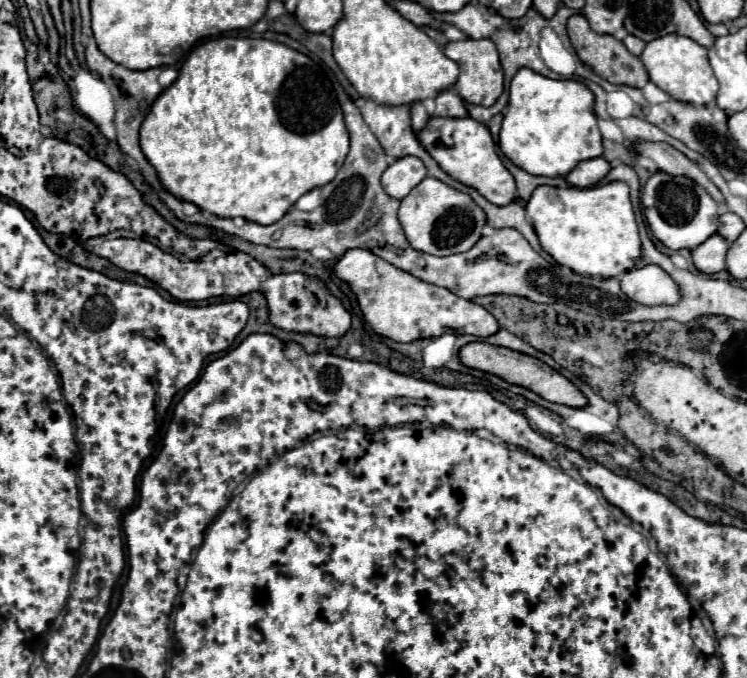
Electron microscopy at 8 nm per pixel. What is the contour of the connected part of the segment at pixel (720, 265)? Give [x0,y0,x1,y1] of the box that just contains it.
[693,235,729,275]

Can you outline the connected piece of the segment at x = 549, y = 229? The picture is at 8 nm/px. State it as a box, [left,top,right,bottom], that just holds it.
[525,181,641,279]

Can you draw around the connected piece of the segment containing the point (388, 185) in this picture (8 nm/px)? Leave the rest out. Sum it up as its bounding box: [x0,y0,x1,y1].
[381,157,427,199]

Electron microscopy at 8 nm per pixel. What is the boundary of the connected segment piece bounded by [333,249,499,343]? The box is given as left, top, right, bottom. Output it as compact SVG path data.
M349 249L335 261L335 277L345 281L353 295L359 299L359 309L363 321L381 337L393 339L397 343L413 343L419 339L439 337L443 333L469 333L475 337L489 337L499 331L495 317L475 305L451 293L449 289L429 285L417 277L393 267L381 257L369 253L367 249Z

